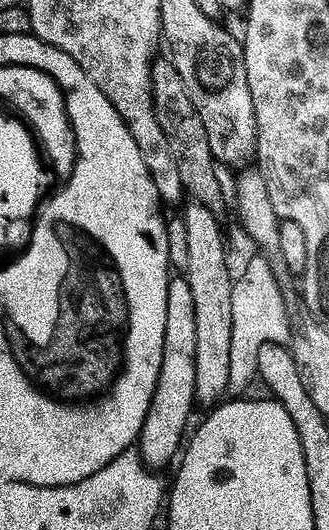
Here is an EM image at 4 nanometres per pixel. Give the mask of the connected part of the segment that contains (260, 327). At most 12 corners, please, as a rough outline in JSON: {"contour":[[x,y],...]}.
{"contour":[[269,257],[232,281],[230,382],[244,394],[258,350],[290,336]]}

